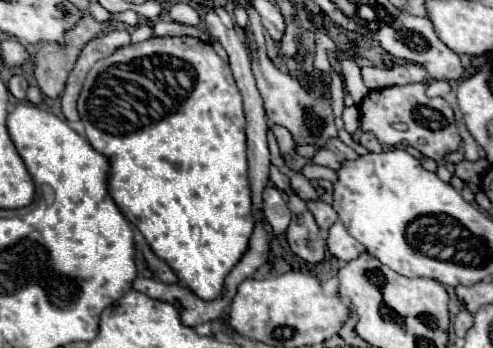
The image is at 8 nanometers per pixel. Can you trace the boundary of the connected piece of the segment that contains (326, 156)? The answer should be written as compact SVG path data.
M331 149L317 151L313 163L317 163L317 165L325 165L325 167L331 167L331 169L339 169L339 159L337 159L337 155L335 155Z

